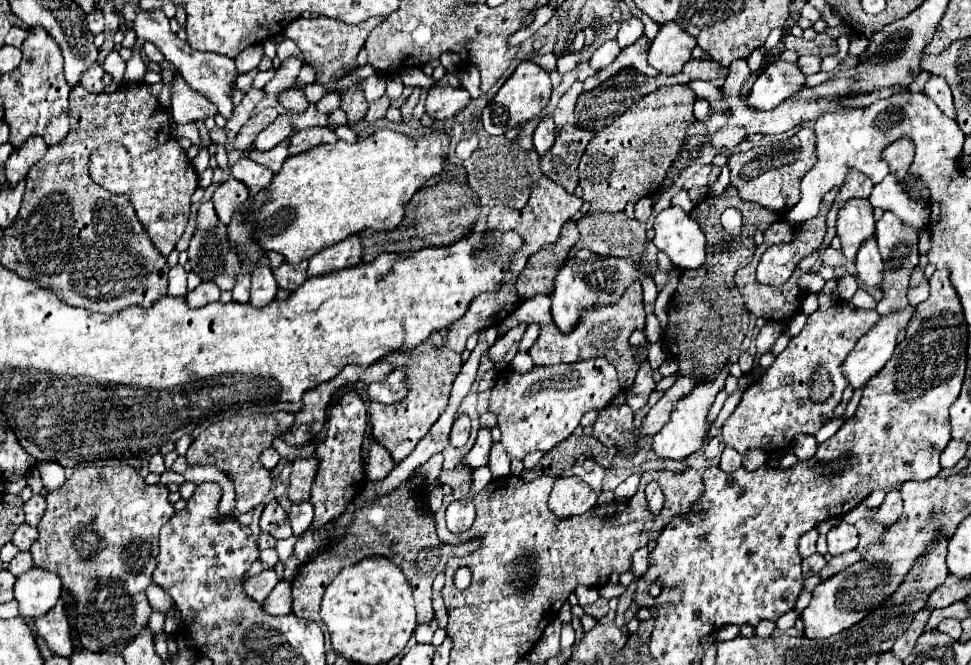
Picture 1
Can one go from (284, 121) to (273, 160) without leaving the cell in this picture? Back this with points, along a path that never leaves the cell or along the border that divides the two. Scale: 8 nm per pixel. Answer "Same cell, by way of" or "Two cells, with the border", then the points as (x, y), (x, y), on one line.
Two cells, with the border (252, 148), (255, 148), (257, 151), (262, 152), (270, 151), (273, 147), (278, 147), (283, 141), (285, 141), (285, 139), (290, 138)

